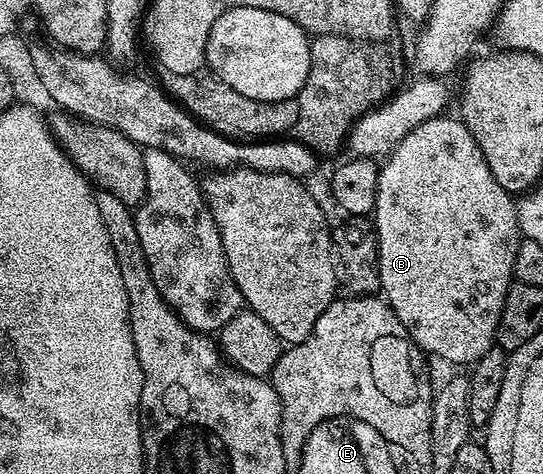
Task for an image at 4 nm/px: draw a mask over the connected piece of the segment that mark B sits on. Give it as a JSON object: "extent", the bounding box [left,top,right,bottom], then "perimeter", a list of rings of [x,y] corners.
{"extent":[371,117,519,365],"perimeter":[[[438,117],[423,121],[407,137],[400,139],[393,150],[384,156],[379,167],[379,185],[375,193],[375,205],[371,216],[371,224],[376,232],[377,259],[378,259],[378,281],[380,283],[380,294],[395,317],[403,321],[410,339],[422,352],[430,351],[449,363],[465,363],[472,365],[487,349],[494,346],[497,338],[497,326],[503,309],[503,301],[507,297],[509,284],[514,282],[513,266],[515,265],[515,253],[519,242],[519,228],[517,225],[517,203],[514,196],[499,181],[495,181],[495,173],[487,165],[487,157],[483,157],[483,149],[475,145],[475,137],[471,137],[469,130],[465,128],[460,118],[445,119]]]}

